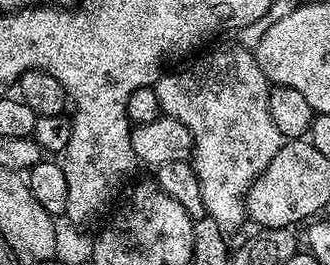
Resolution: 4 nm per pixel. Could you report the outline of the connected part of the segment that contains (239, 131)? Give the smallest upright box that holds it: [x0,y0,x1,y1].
[154,44,285,232]

